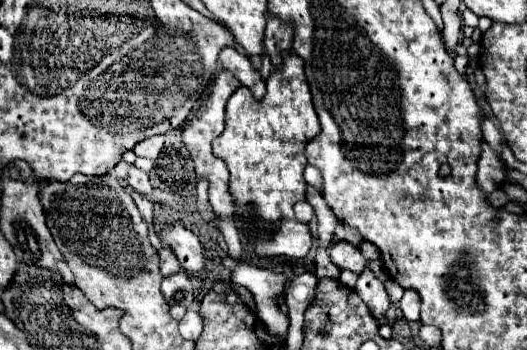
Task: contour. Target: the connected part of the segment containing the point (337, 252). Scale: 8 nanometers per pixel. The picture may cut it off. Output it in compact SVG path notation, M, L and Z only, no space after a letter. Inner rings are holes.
M333 241L333 245L329 247L329 255L335 265L339 265L341 269L355 271L355 273L361 273L361 269L365 269L367 265L361 251L345 241Z

